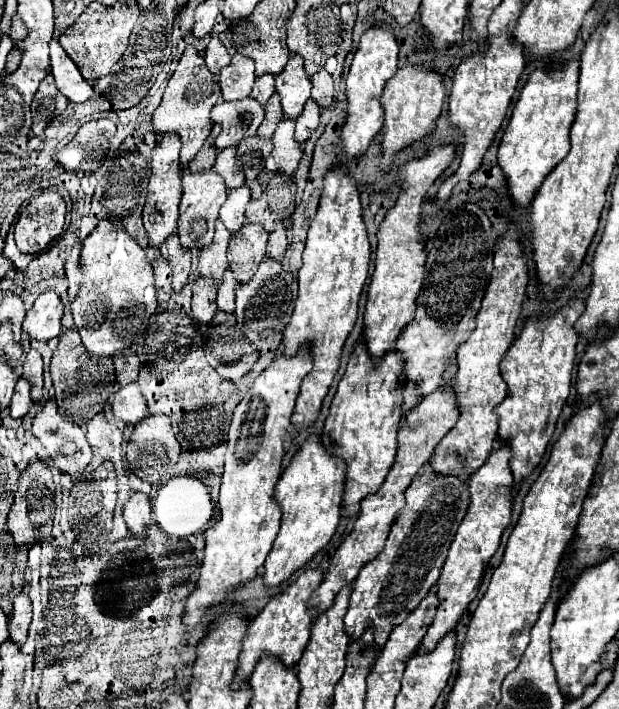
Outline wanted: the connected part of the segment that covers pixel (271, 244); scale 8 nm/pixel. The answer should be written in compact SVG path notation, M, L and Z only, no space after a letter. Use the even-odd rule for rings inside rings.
M282 223L276 225L276 229L270 233L270 239L268 239L268 247L266 247L266 257L270 259L276 259L276 261L282 261L284 253L286 253L286 229Z

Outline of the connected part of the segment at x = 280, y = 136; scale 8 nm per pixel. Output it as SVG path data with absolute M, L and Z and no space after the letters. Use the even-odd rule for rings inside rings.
M282 119L274 131L272 141L274 141L274 151L266 159L266 169L276 171L276 167L280 167L280 171L294 173L298 167L296 161L302 157L300 145L294 143L294 121Z

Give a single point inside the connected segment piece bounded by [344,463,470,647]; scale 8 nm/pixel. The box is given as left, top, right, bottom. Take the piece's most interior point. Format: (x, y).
(389, 587)

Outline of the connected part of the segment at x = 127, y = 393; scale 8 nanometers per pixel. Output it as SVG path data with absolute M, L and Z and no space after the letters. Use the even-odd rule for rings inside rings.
M136 383L120 389L112 397L110 403L112 403L114 419L124 423L124 425L136 425L138 421L142 421L148 415L146 399L144 399L144 395Z

